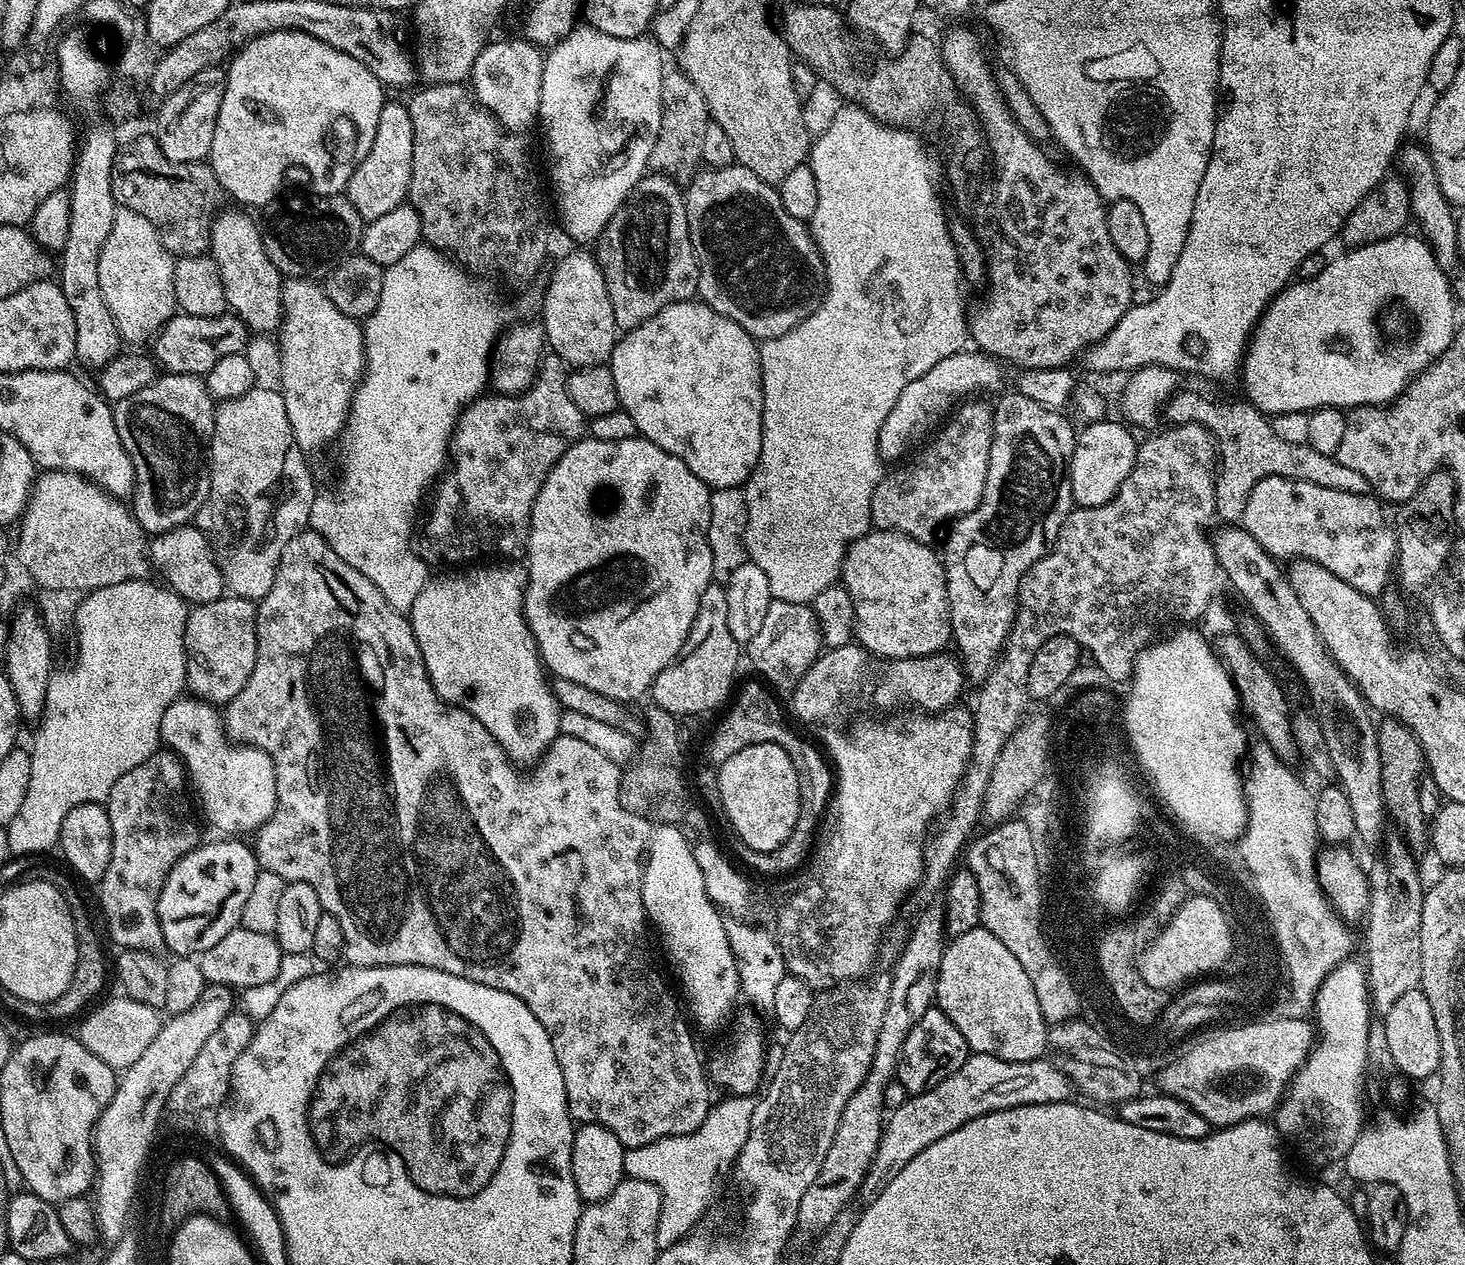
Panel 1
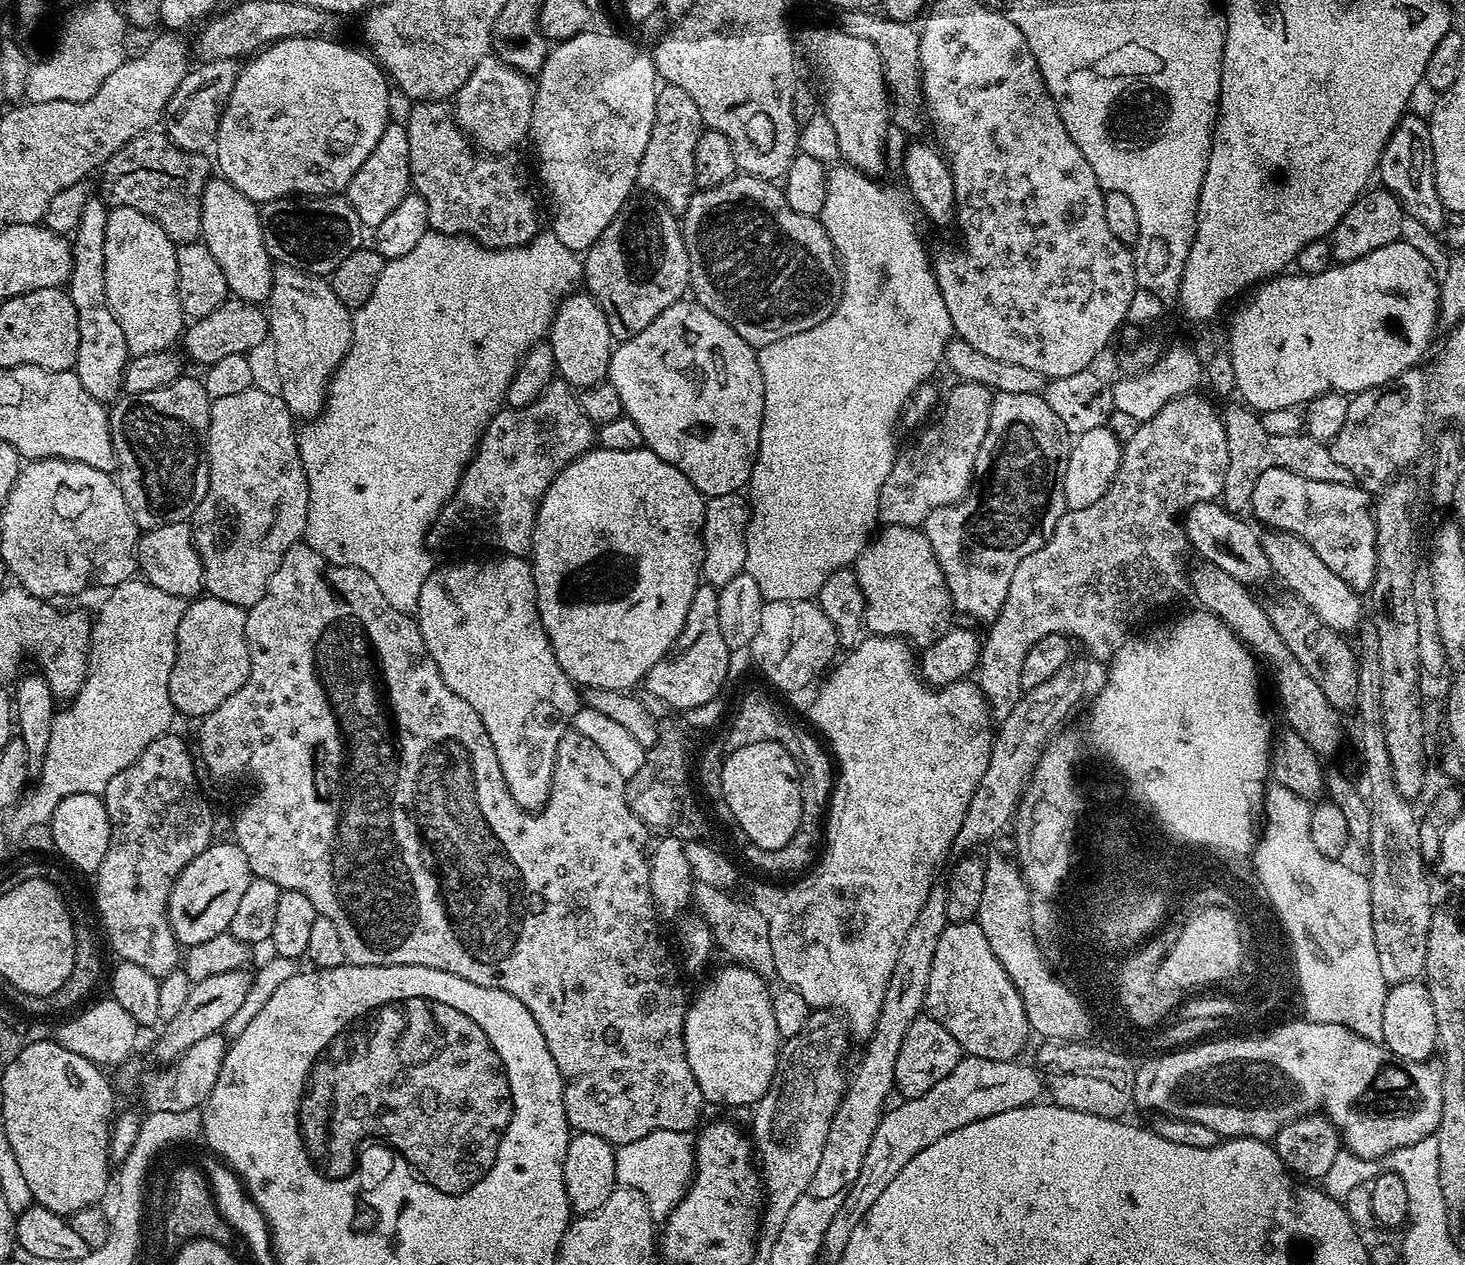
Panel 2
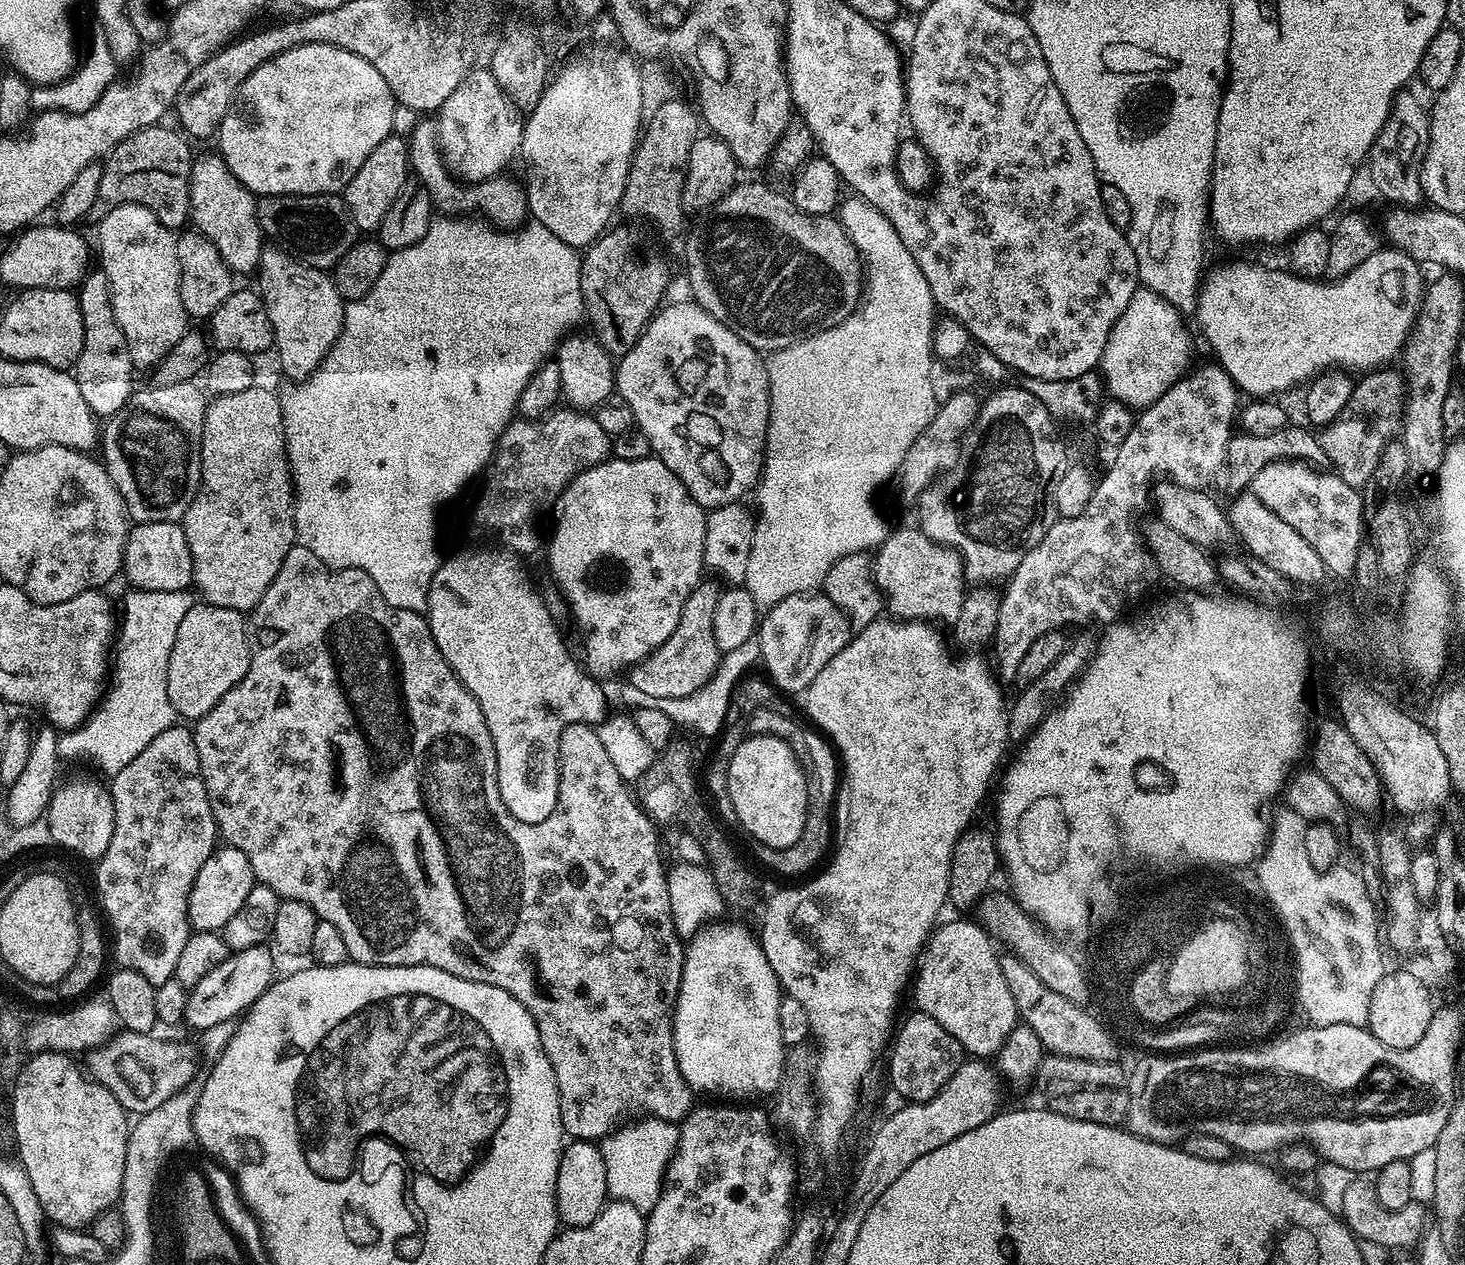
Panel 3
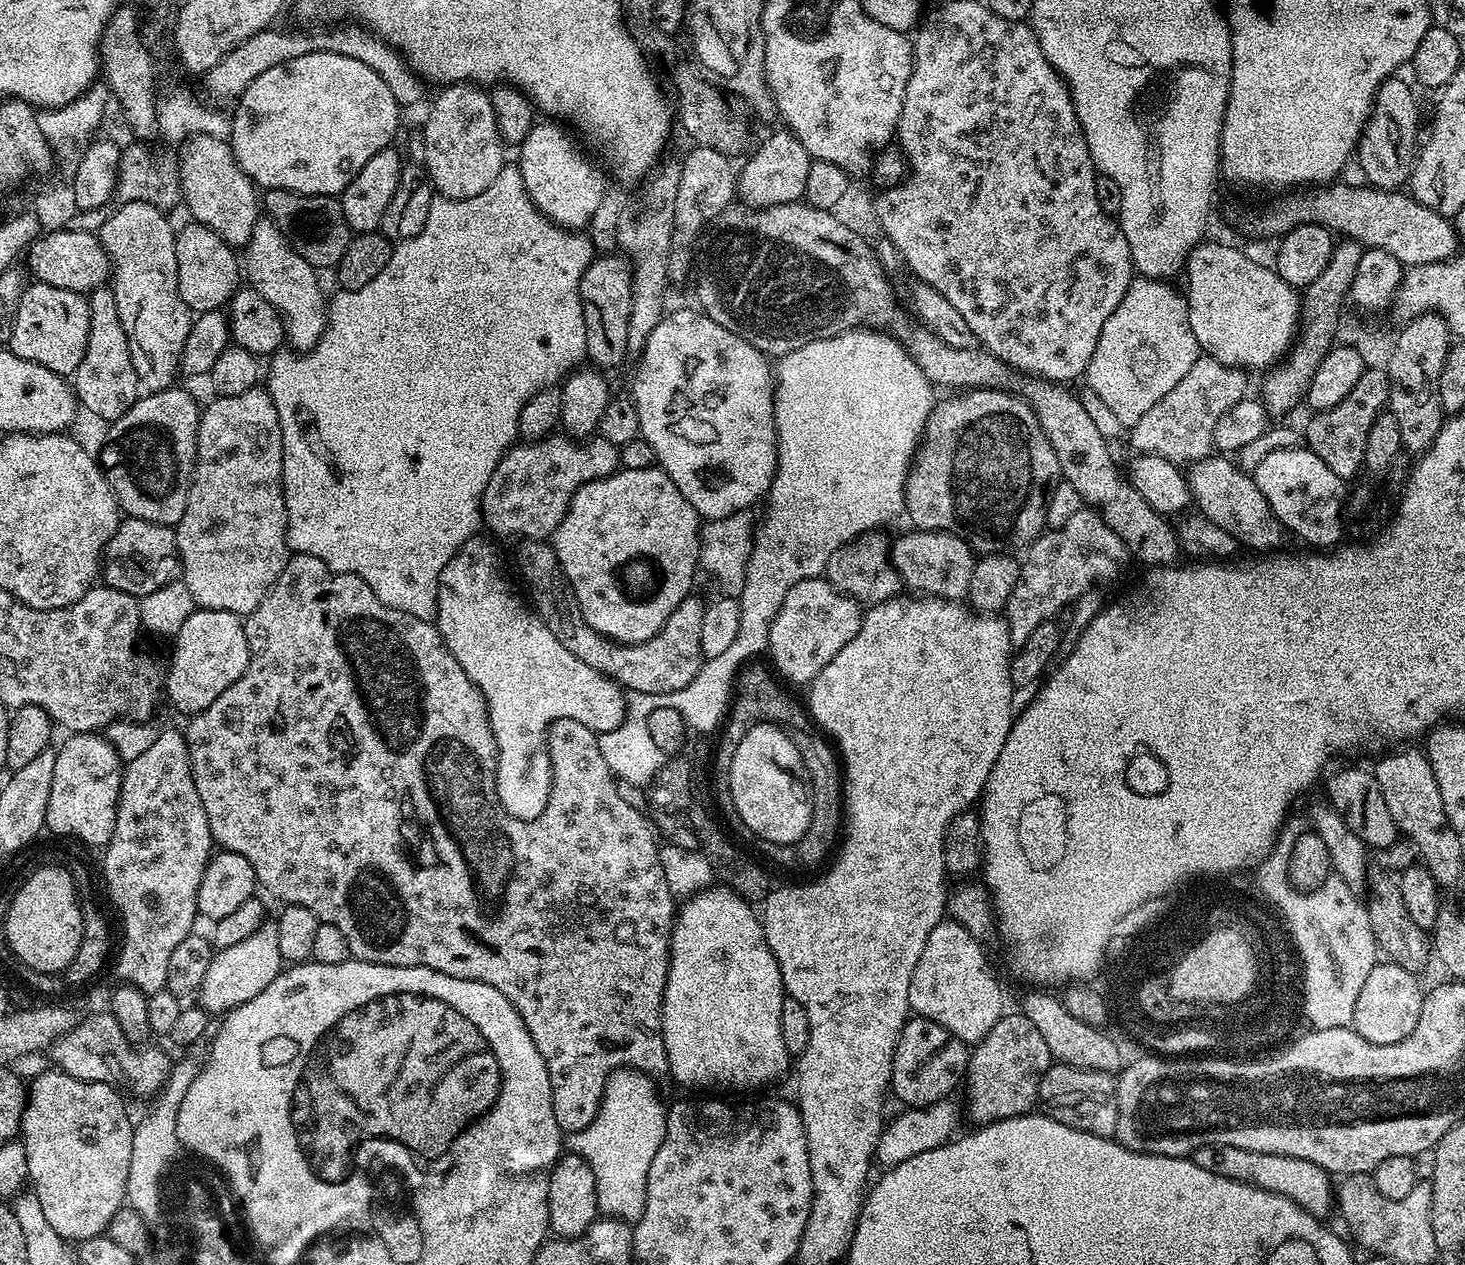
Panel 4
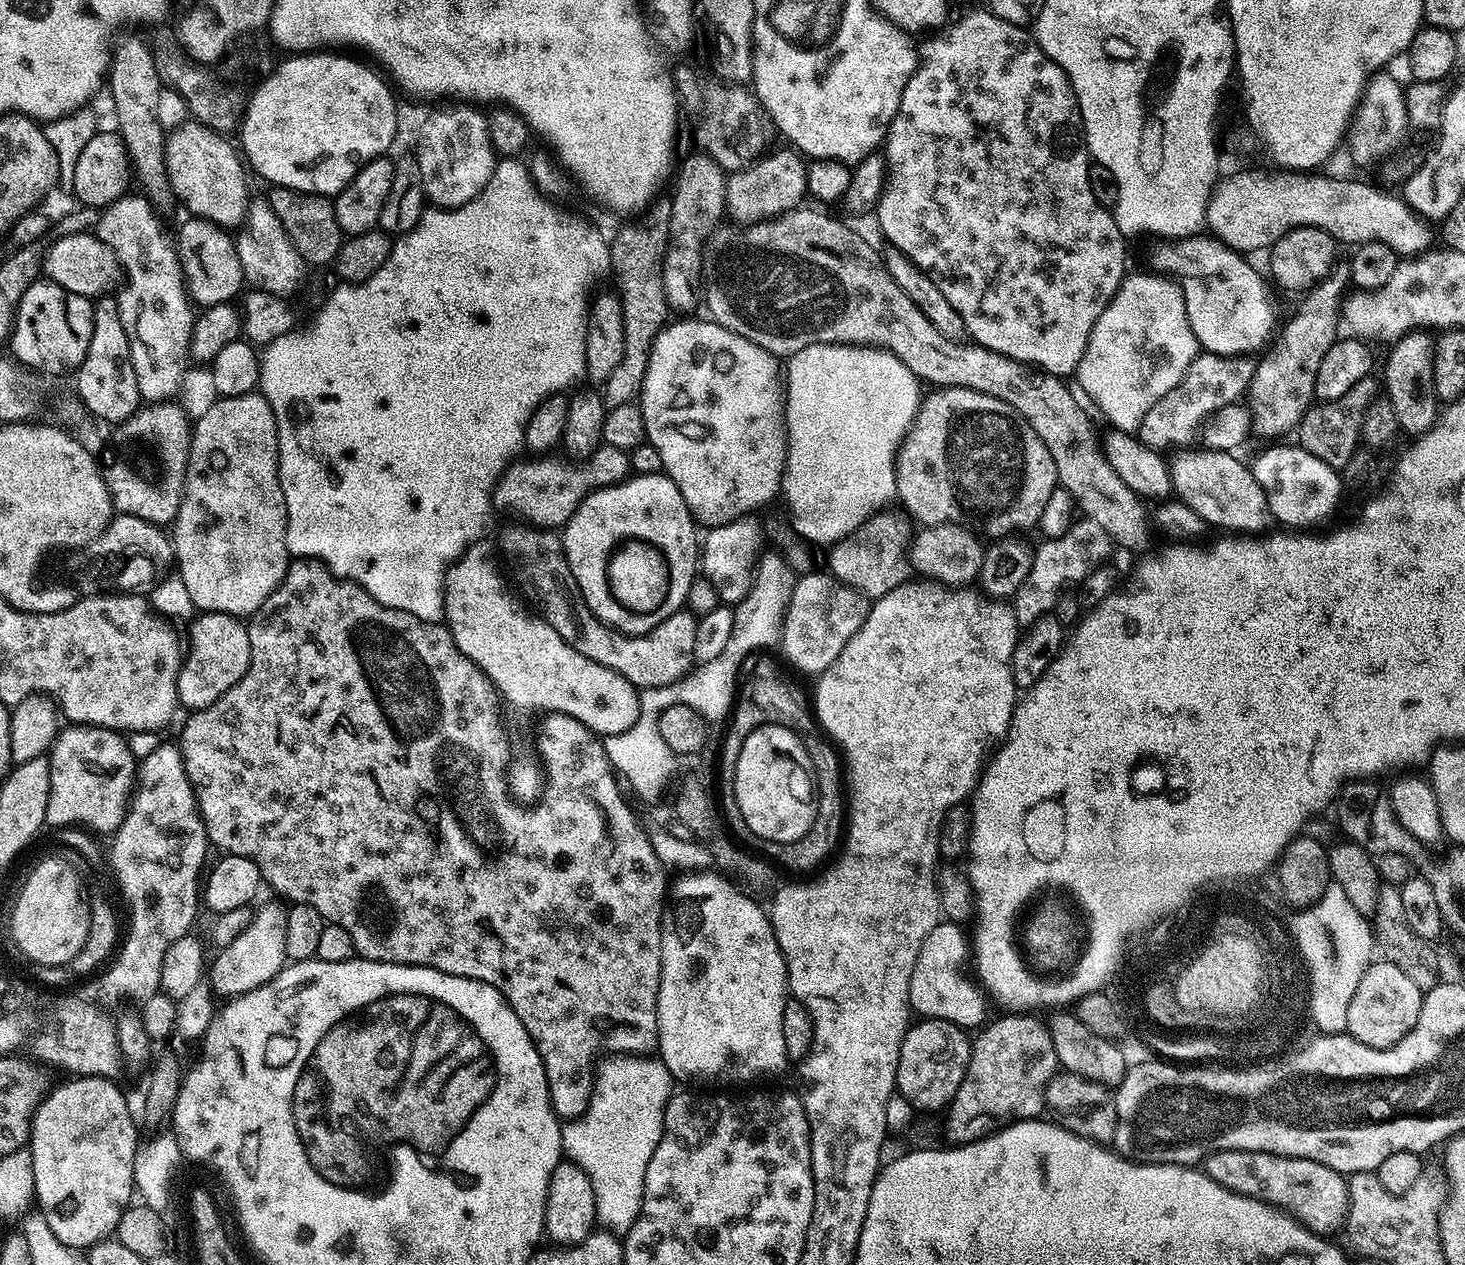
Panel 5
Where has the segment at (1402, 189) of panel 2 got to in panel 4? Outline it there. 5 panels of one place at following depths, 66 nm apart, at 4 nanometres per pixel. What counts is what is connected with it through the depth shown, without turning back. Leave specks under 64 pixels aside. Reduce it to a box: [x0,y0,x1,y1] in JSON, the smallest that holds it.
[1355,78,1420,190]

